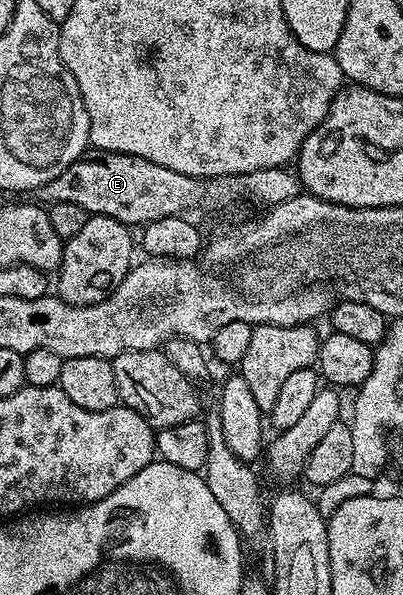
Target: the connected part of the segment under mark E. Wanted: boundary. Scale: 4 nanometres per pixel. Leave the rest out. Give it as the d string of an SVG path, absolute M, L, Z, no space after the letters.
M99 149L87 152L60 171L52 183L37 190L36 197L50 205L76 203L87 215L111 217L131 227L144 227L156 219L189 214L189 209L226 209L232 203L238 205L246 200L261 207L273 207L302 192L302 180L290 167L268 167L240 175L189 177L180 175L180 171L168 171L168 167L160 167L160 163L148 159Z

